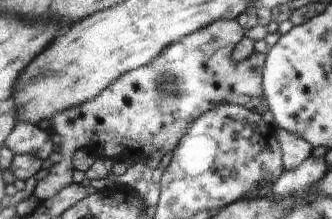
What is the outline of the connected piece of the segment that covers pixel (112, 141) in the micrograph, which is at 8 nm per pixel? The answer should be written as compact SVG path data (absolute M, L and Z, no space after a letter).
M236 19L212 22L209 26L204 26L168 46L150 64L122 74L93 100L50 116L48 121L51 124L51 131L62 138L59 153L62 159L60 162L54 163L54 166L48 170L46 178L37 182L33 195L38 200L44 201L73 183L75 169L72 165L72 154L76 150L100 145L100 156L107 156L114 162L127 160L129 165L134 164L135 161L143 163L154 152L158 152L162 157L168 152L173 152L174 148L177 148L176 144L180 142L180 138L186 134L188 126L198 116L202 116L204 112L210 112L212 108L218 108L220 104L244 106L247 110L260 114L269 111L268 102L263 96L262 85L267 54L254 51L243 62L238 63L232 60L232 51L236 48L236 44L245 37L245 30Z

